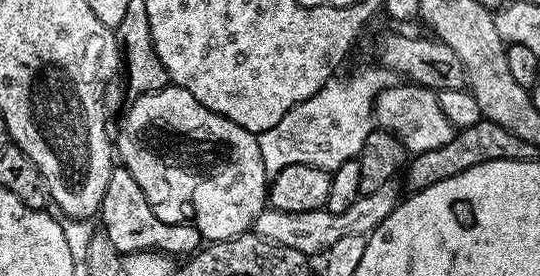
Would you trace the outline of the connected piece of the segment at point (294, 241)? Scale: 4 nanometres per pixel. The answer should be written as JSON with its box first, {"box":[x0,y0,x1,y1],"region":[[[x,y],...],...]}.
{"box":[253,181,401,255],"region":[[[395,181],[385,183],[381,191],[373,191],[373,195],[360,195],[345,211],[329,211],[326,207],[317,211],[301,211],[300,213],[286,213],[270,207],[264,208],[263,212],[255,221],[253,232],[257,237],[263,237],[266,241],[272,241],[285,247],[293,247],[293,251],[301,251],[308,255],[326,254],[327,249],[333,247],[337,239],[345,235],[370,235],[385,218],[391,214],[395,206],[401,200],[398,184]]]}

